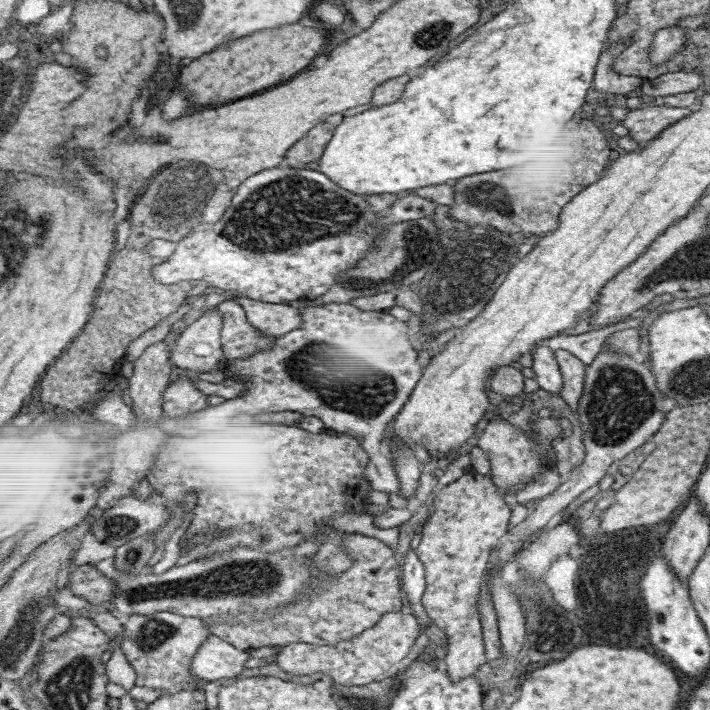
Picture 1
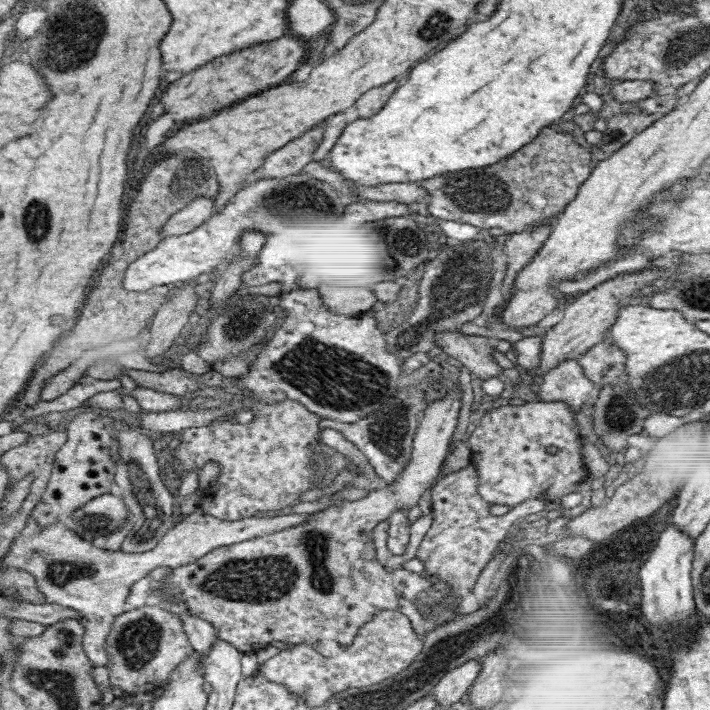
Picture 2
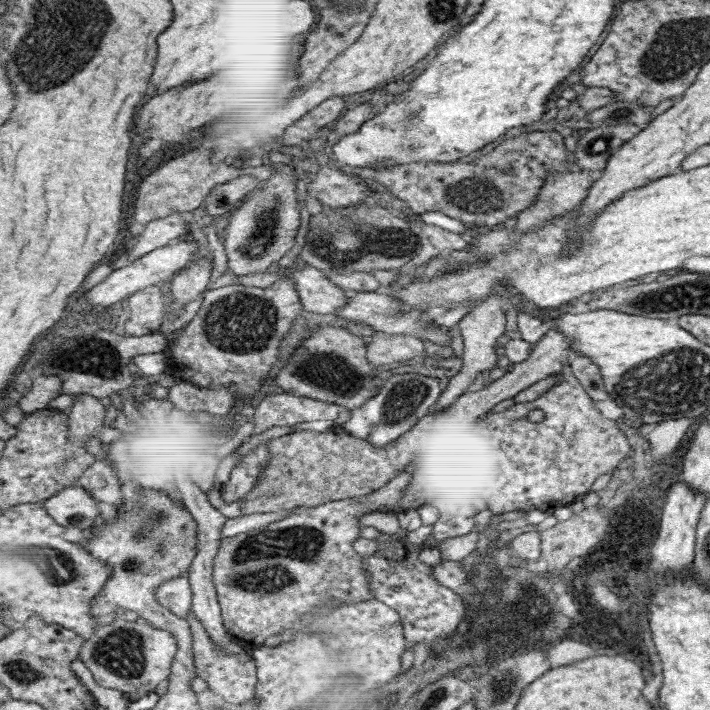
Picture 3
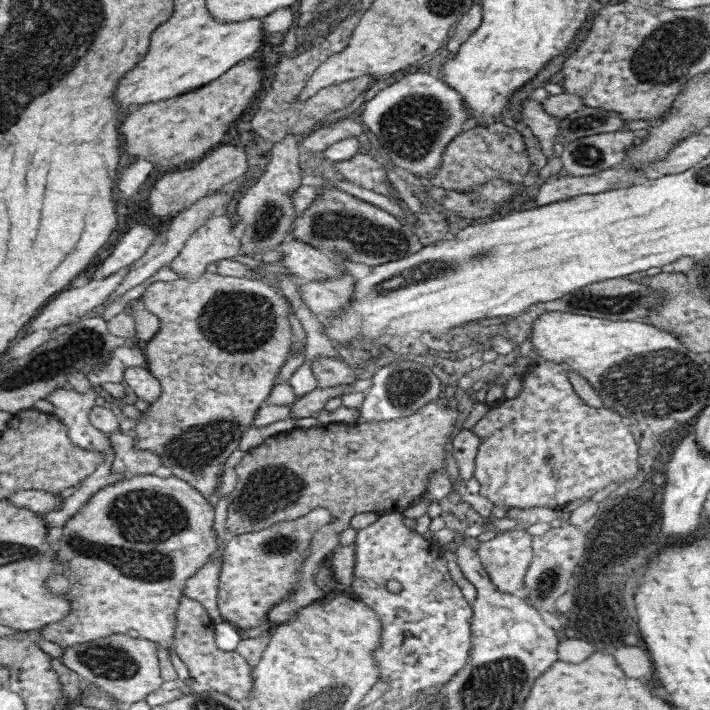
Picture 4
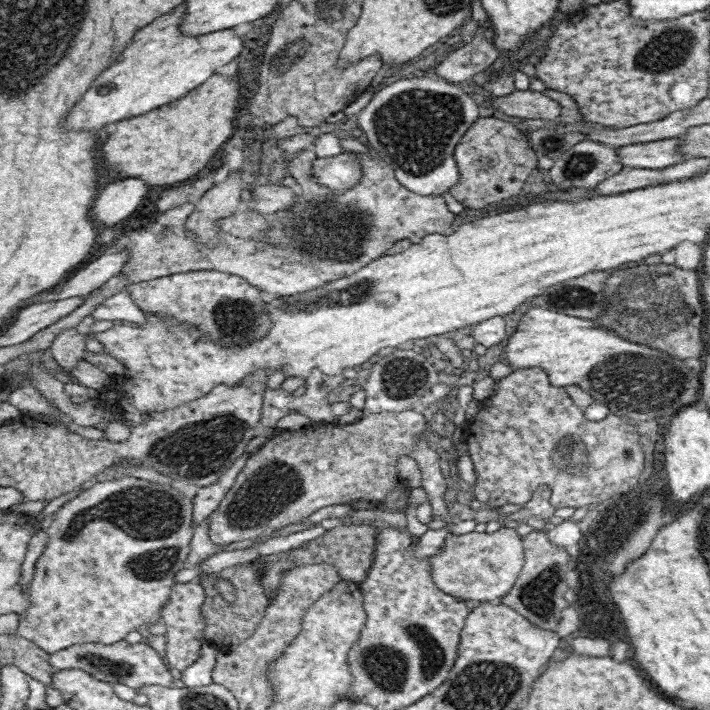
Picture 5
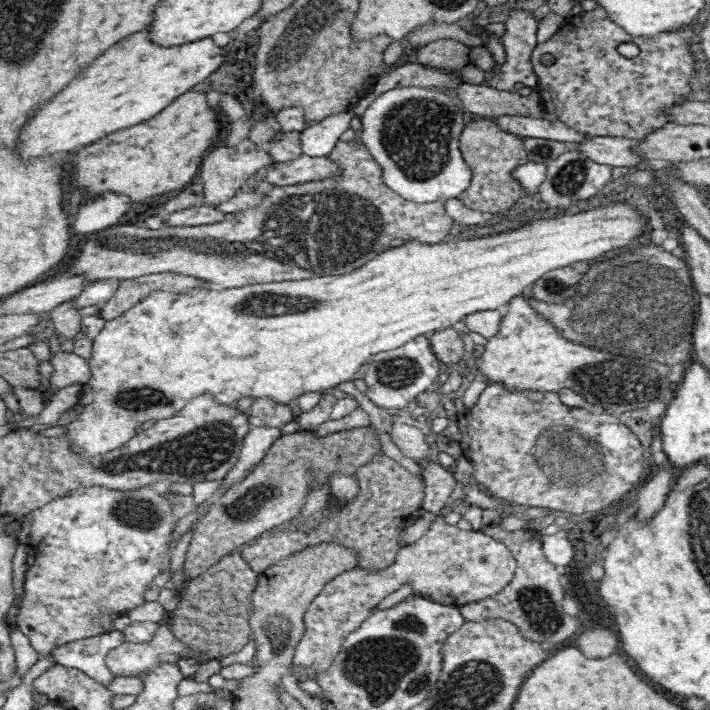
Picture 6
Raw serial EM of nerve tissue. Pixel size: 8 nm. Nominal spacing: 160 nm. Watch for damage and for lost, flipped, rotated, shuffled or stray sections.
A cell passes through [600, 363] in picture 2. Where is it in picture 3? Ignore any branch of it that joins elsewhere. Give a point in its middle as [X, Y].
[585, 371]

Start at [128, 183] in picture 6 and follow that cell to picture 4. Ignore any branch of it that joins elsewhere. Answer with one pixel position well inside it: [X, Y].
[175, 133]

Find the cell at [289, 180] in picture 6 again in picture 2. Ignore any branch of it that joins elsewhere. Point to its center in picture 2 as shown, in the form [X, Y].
[493, 197]

